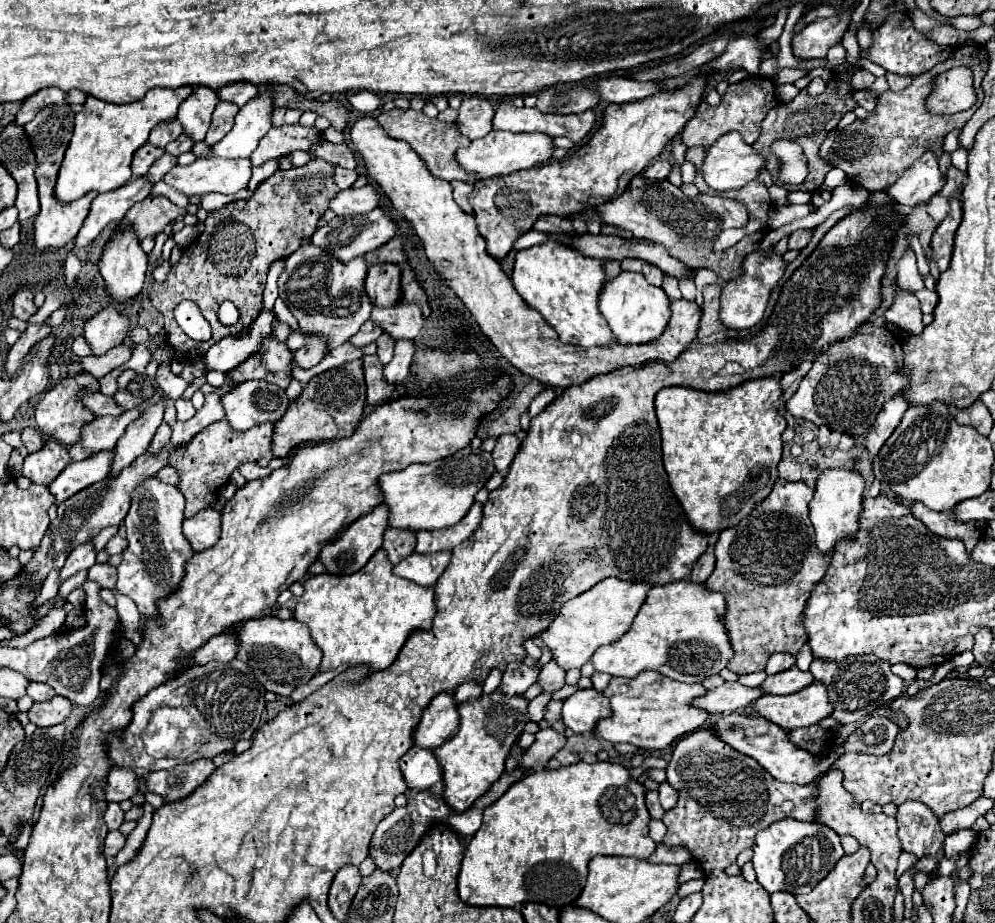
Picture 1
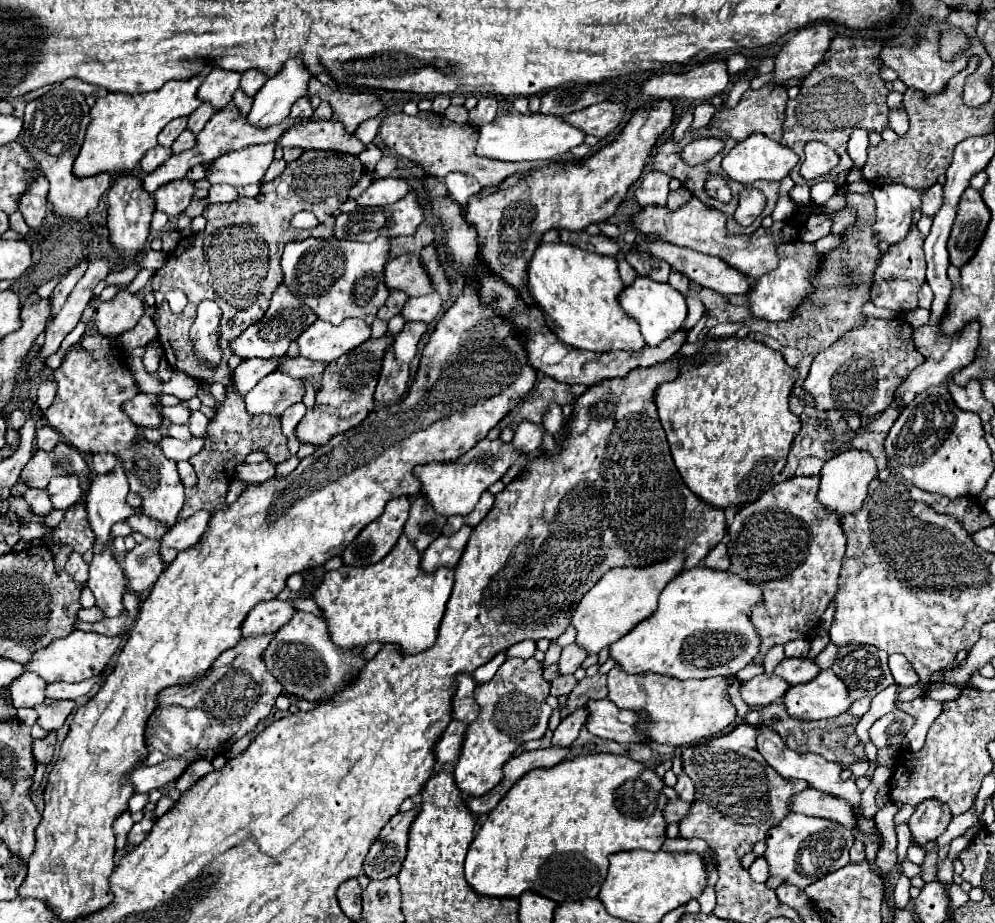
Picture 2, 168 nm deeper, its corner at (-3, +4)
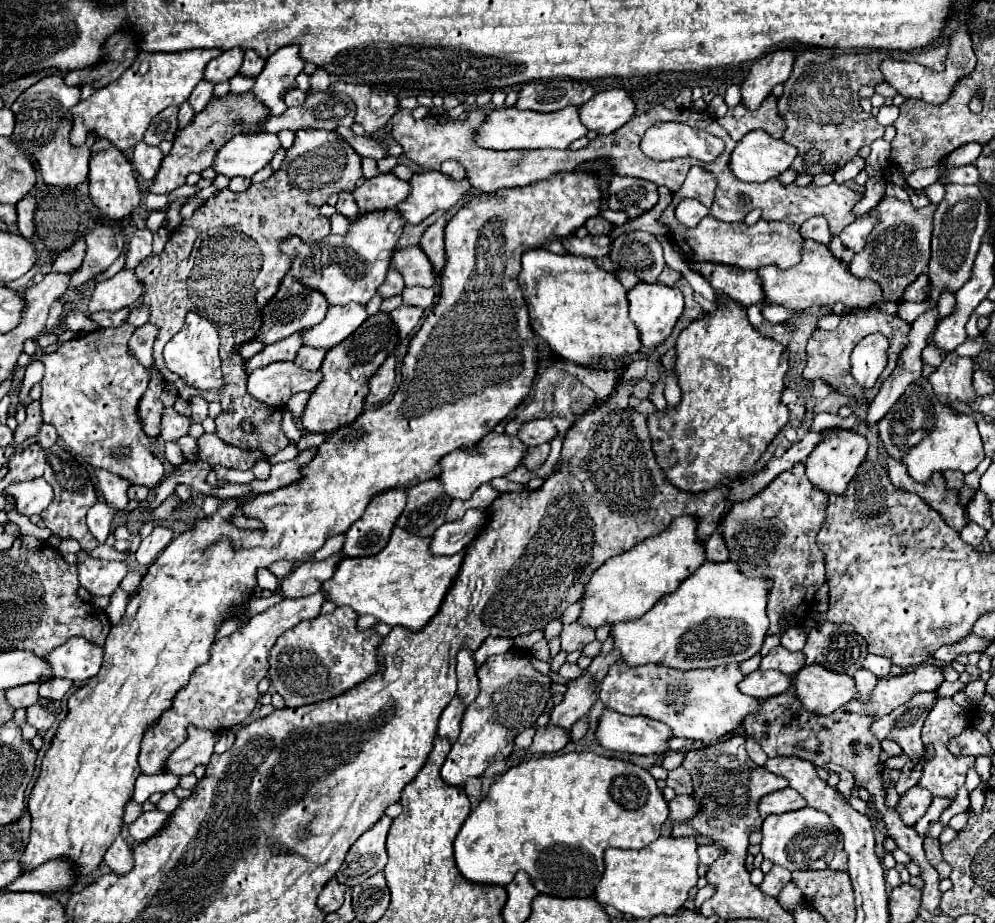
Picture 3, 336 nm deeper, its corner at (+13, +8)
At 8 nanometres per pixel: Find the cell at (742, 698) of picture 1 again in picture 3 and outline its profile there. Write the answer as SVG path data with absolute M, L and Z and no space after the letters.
M756 670L740 682L740 690L748 696L766 700L770 696L782 694L794 686L794 676L778 670Z

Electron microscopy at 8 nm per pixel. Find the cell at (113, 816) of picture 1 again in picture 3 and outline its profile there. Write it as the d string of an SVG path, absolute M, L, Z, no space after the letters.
M122 836L116 838L116 842L106 850L104 856L104 864L118 876L126 874L128 870L132 870L134 866L134 858L132 858L132 848L124 842Z

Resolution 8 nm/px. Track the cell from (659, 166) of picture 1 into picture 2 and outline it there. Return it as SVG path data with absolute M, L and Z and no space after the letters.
M650 170L642 178L638 190L636 190L636 202L640 206L650 206L650 204L666 204L666 196L670 192L670 176L664 172Z

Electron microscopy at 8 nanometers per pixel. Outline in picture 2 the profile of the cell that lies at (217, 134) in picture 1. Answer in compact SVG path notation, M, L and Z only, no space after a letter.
M236 90L232 102L238 108L238 114L248 114L250 108L252 108L252 98L248 98L246 94L242 94L242 90Z

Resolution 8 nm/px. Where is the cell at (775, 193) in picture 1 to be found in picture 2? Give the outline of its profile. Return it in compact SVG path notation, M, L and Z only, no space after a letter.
M804 184L804 186L794 186L792 190L790 190L790 200L794 202L794 204L808 204L810 202L810 186L808 184Z

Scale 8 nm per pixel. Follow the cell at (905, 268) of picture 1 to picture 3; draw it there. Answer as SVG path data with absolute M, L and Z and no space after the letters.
M870 210L866 216L854 220L850 226L846 226L840 232L840 240L842 240L844 248L848 248L854 254L858 254L864 248L864 242L868 238L870 230L874 228L874 222L878 222L878 212L876 210Z

